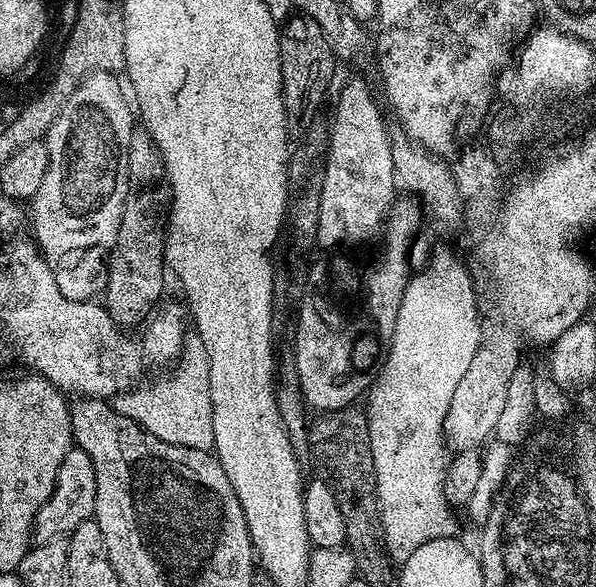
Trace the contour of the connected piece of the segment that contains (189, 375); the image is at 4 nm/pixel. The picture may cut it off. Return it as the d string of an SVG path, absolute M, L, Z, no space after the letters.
M192 333L183 340L184 360L173 373L172 379L160 379L145 387L133 386L115 396L114 406L122 417L130 417L142 429L154 437L164 439L174 445L182 445L199 451L212 451L214 448L214 421L210 401L210 369L206 349L199 335Z

